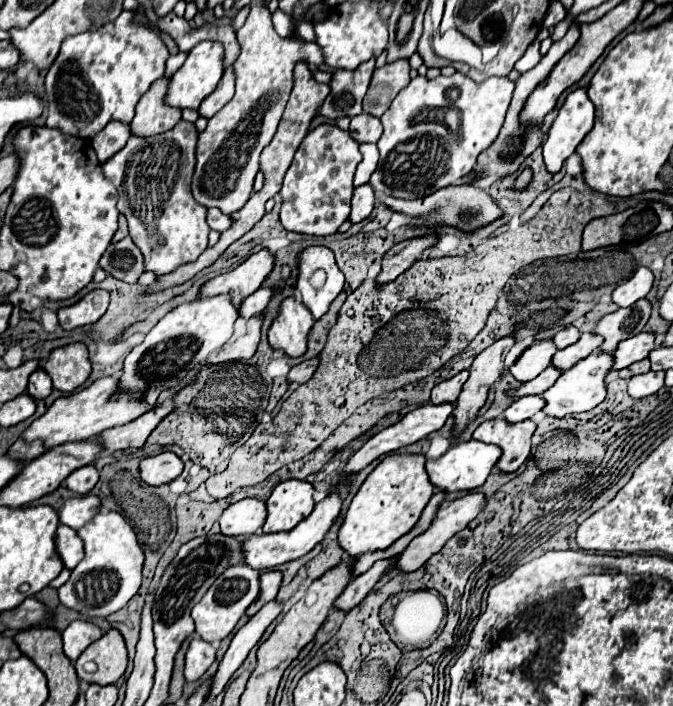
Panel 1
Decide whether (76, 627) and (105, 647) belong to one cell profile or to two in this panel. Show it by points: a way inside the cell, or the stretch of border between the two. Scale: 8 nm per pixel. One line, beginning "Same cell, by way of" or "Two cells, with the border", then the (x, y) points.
Two cells, with the border (74, 662), (77, 661), (89, 645), (101, 639), (104, 633)

